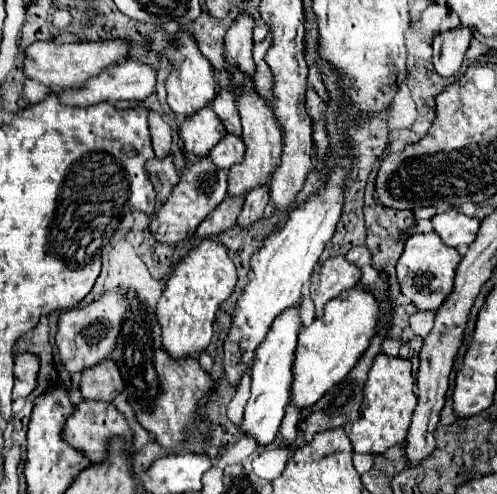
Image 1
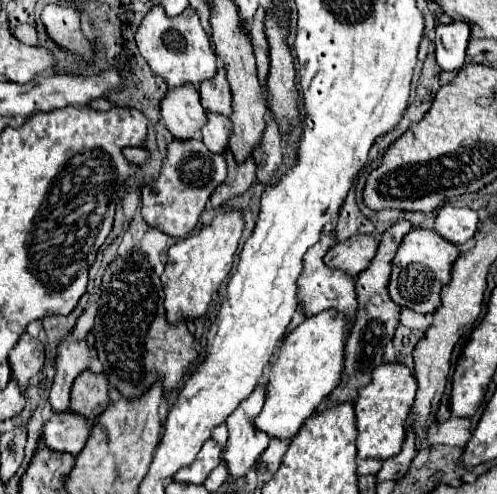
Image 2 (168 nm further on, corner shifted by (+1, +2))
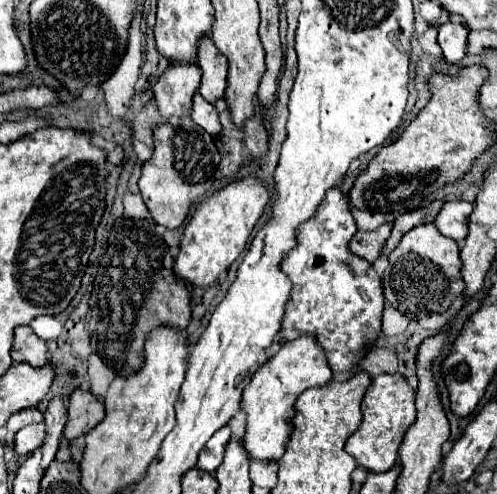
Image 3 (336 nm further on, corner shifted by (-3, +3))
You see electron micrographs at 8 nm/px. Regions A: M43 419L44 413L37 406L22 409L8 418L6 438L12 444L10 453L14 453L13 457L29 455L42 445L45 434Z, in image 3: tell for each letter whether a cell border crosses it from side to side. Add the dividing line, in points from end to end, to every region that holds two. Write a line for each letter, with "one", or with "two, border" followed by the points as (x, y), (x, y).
A: two, border (41, 422), (25, 424), (10, 439)

